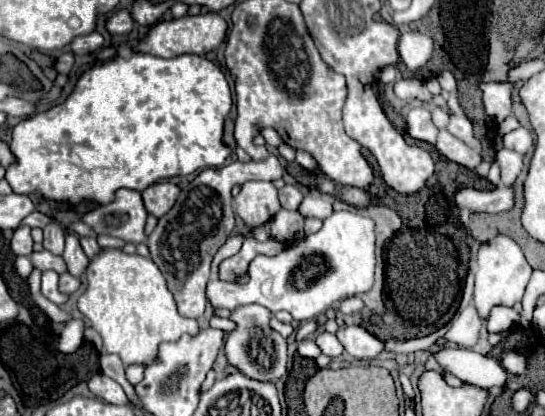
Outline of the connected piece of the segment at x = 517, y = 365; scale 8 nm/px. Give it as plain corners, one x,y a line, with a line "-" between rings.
514,349
514,351
506,351
504,359
502,359
502,365
506,371
514,373
514,375
520,375
526,371
526,355
524,351
520,349

